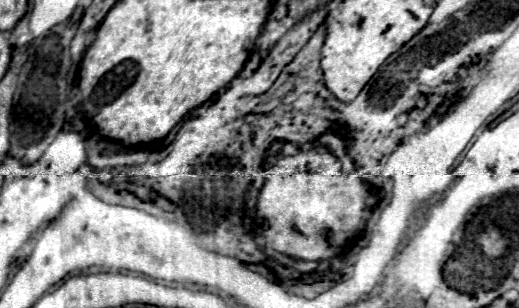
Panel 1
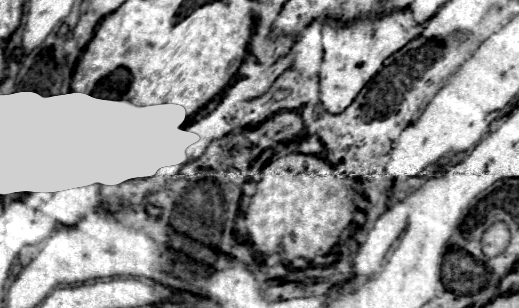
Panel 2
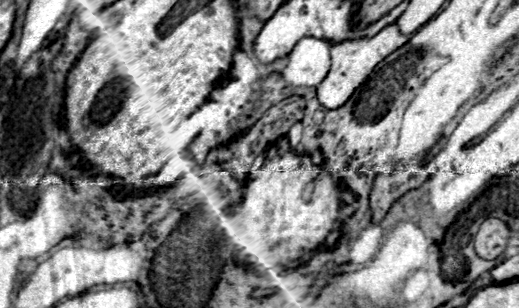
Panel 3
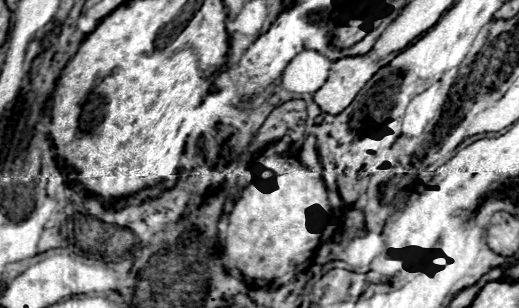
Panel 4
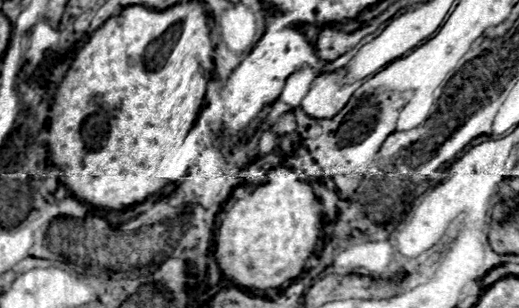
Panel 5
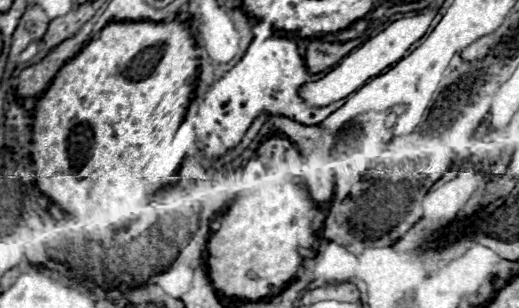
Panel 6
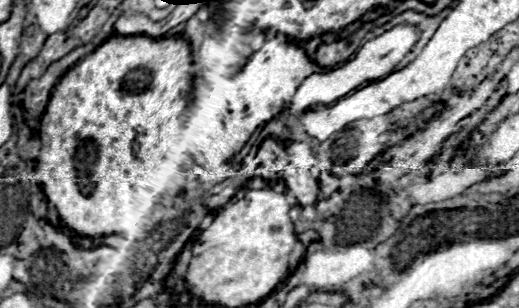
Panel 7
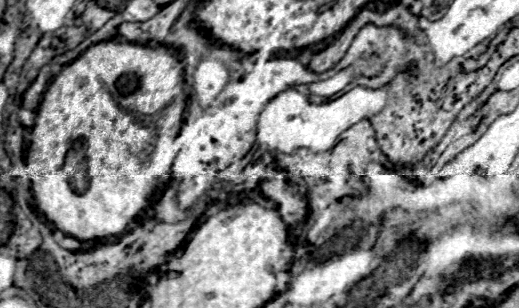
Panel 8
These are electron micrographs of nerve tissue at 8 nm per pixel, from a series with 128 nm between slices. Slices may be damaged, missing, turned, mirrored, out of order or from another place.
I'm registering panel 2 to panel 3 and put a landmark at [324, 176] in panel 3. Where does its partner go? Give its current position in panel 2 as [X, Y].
[327, 180]

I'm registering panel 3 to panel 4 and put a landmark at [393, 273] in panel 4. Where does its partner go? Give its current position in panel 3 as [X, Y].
[388, 269]

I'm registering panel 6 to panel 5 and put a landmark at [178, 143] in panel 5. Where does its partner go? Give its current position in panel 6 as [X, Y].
[170, 138]

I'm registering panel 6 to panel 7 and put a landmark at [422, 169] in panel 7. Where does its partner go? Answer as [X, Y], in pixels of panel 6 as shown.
[425, 174]

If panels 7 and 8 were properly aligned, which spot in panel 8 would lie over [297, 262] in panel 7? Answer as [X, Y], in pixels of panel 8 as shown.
[296, 267]

